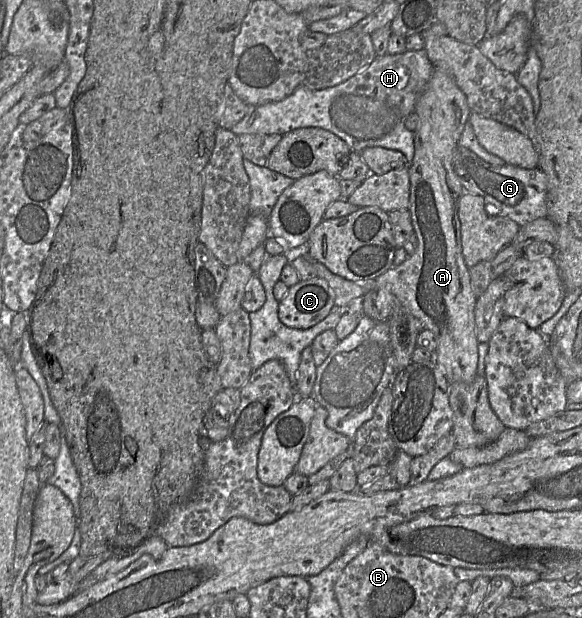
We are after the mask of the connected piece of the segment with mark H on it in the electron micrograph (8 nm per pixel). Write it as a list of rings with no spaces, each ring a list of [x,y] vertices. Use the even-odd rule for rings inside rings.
[[[425,48],[402,54],[386,54],[377,57],[369,66],[336,86],[320,90],[299,86],[283,100],[249,106],[248,113],[231,131],[237,136],[286,135],[298,128],[319,127],[344,140],[351,151],[360,153],[374,146],[398,150],[409,164],[415,152],[414,132],[407,129],[405,120],[415,112],[416,103],[434,69]]]

